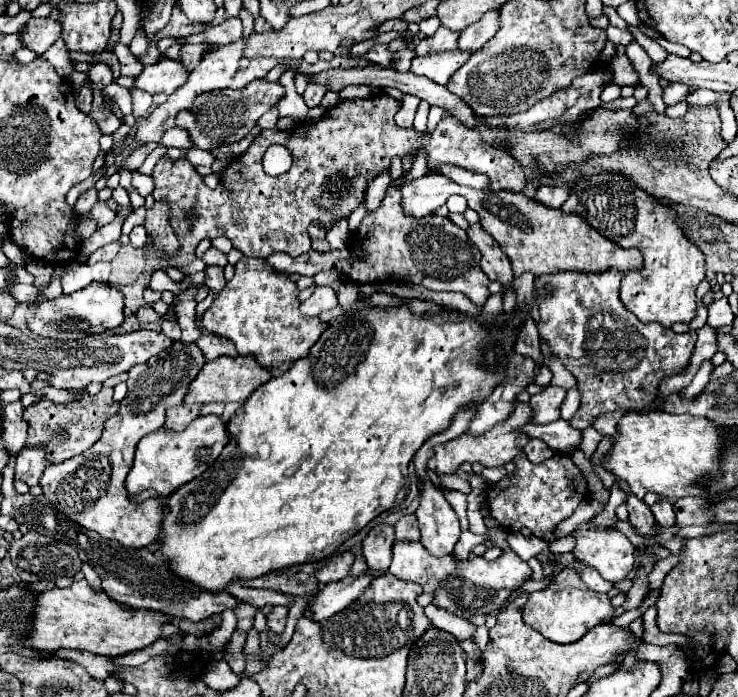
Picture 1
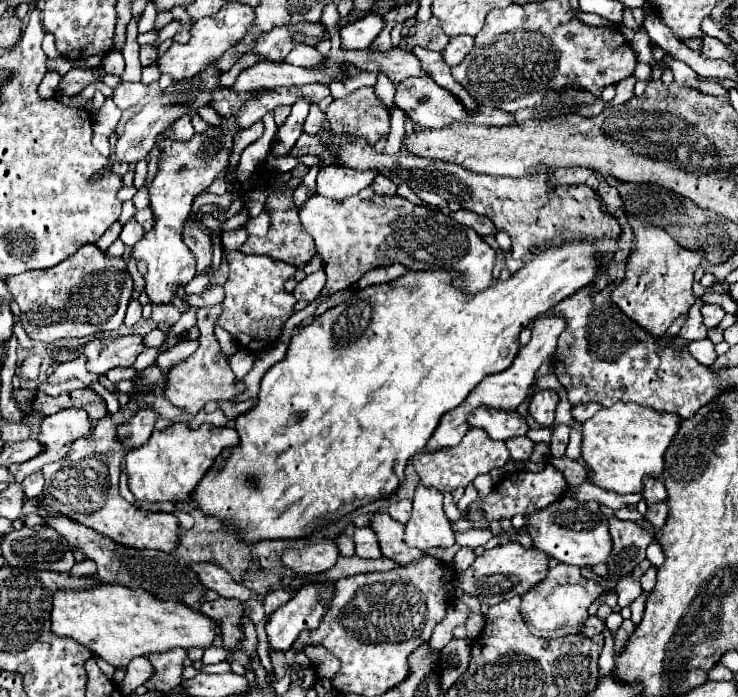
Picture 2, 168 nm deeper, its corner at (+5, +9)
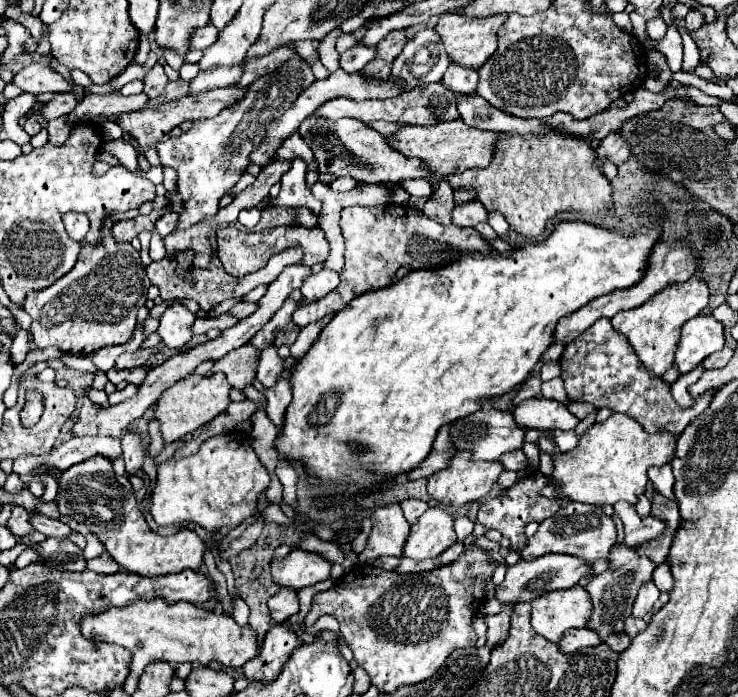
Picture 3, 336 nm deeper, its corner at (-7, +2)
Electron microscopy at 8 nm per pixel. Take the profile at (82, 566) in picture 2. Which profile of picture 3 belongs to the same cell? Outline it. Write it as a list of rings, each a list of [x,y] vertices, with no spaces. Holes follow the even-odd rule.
[[[104,551],[100,557],[88,561],[88,569],[94,571],[94,573],[118,573],[120,571],[120,565],[114,563],[112,557]]]

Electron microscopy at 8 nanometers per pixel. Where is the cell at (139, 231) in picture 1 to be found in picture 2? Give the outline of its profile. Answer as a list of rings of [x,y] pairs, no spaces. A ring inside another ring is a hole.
[[[148,206],[148,208],[140,210],[140,212],[136,212],[136,220],[144,226],[144,230],[152,230],[152,226],[154,226],[154,214],[152,214],[152,208]]]

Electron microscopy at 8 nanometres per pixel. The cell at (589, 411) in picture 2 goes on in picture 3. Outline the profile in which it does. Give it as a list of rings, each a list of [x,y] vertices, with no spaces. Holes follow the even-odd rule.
[[[570,401],[570,403],[568,403],[568,409],[570,409],[578,419],[584,419],[584,417],[588,417],[590,413],[596,411],[596,407],[586,405],[586,403],[576,403],[576,401]]]

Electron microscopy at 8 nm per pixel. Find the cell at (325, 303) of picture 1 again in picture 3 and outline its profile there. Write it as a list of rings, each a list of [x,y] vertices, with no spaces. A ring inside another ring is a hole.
[[[322,269],[320,273],[308,275],[308,277],[304,279],[300,291],[302,291],[302,295],[304,295],[310,303],[314,303],[314,301],[322,299],[324,295],[332,293],[338,285],[340,285],[338,273],[336,273],[336,271],[330,271],[330,269]]]

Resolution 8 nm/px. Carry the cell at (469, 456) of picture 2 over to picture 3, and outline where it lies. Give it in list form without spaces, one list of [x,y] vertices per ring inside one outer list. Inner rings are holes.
[[[460,451],[460,455],[454,455],[452,463],[446,469],[436,471],[428,477],[428,493],[432,495],[432,499],[444,505],[466,505],[468,501],[488,495],[502,471],[504,465],[500,461],[474,461],[468,451]]]

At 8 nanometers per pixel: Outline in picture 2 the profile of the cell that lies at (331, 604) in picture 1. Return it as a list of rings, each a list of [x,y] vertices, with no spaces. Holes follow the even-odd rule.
[[[304,584],[296,596],[268,616],[270,650],[288,652],[302,630],[316,630],[332,596],[330,584]]]

